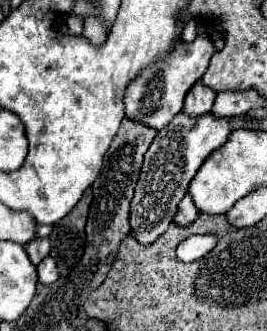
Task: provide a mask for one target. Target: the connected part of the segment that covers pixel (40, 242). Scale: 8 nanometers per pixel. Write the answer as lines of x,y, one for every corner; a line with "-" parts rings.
33,238
29,244
25,244
25,250
27,250
31,262
37,266
43,256
49,256
49,250
51,250
49,238

